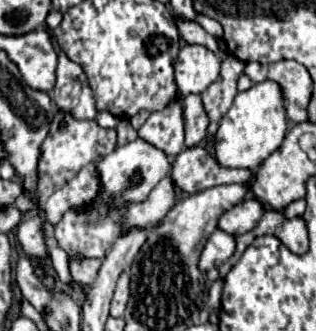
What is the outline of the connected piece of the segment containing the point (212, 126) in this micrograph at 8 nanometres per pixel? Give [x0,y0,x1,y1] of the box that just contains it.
[201,57,245,141]

